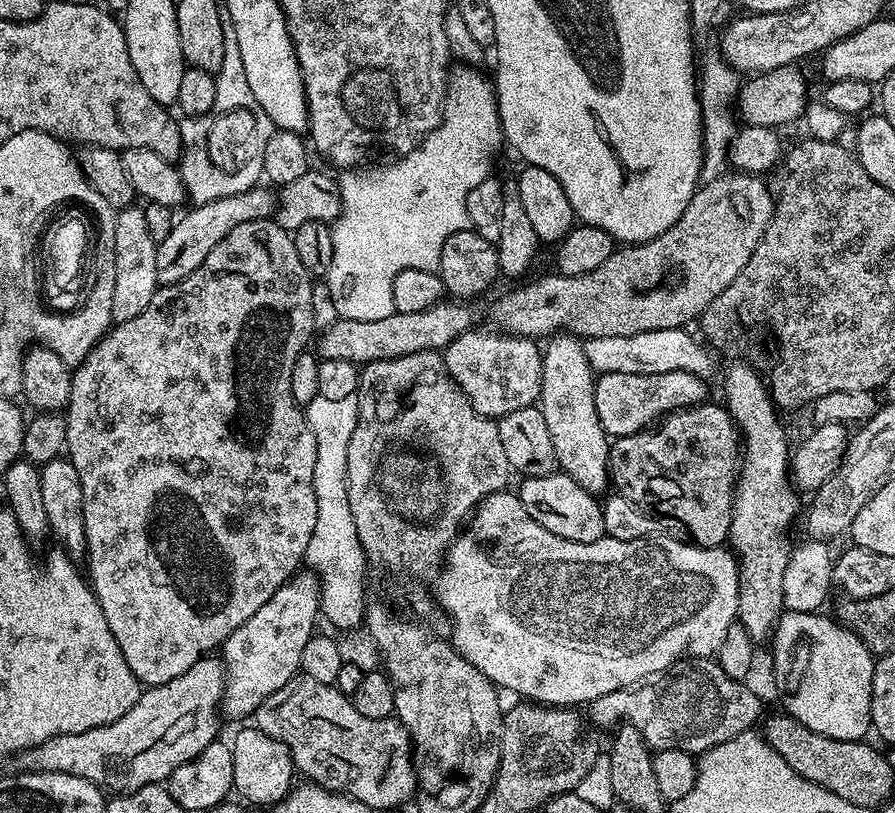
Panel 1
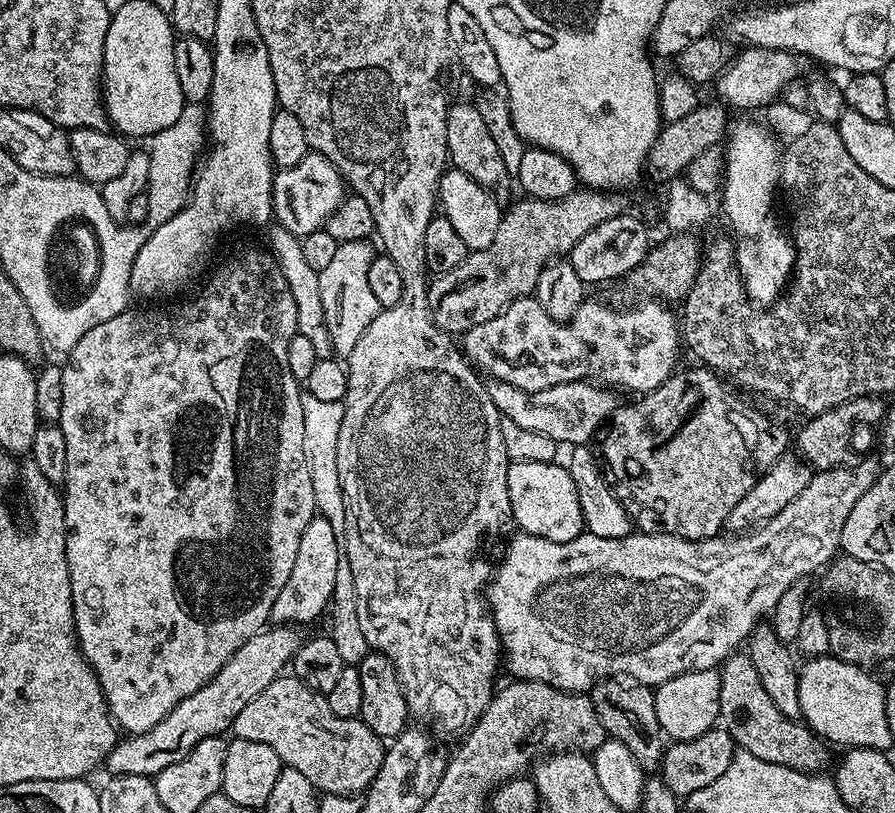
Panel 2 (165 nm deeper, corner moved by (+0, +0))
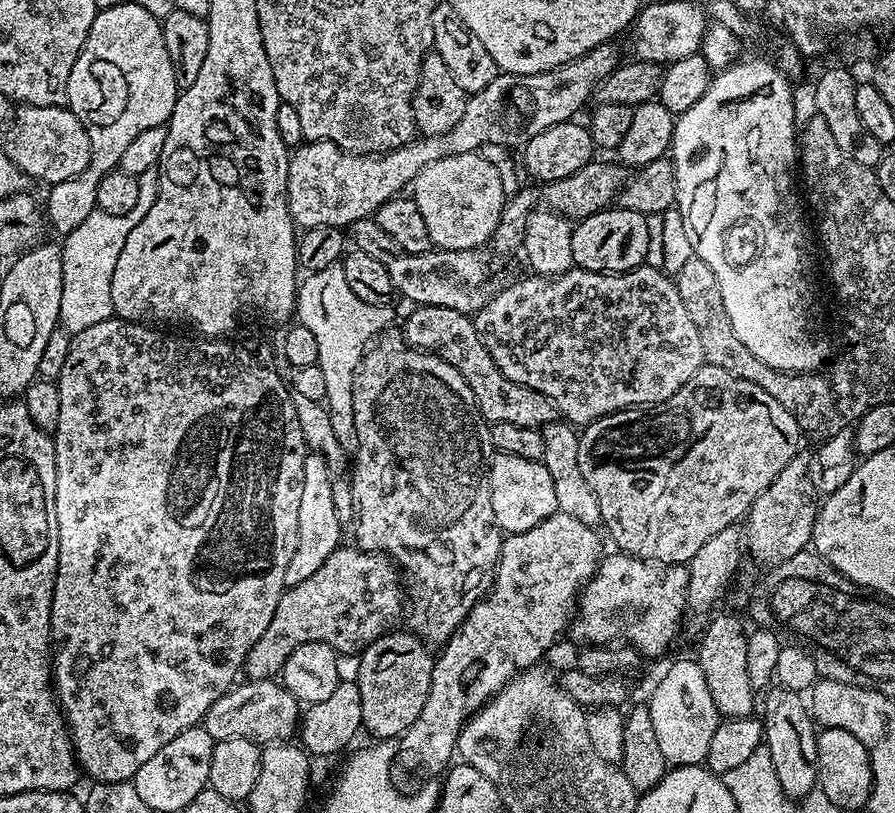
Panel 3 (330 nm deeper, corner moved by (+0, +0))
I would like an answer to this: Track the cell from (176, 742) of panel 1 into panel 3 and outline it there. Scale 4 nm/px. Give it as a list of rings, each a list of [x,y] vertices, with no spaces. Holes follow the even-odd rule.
[[[355,546],[338,547],[322,566],[318,566],[318,570],[314,570],[314,574],[310,574],[310,578],[306,578],[306,582],[285,587],[278,610],[274,610],[274,618],[270,618],[270,626],[266,626],[266,634],[254,642],[243,671],[248,680],[271,680],[283,673],[286,658],[306,642],[329,644],[337,654],[359,654],[389,631],[399,616],[401,619],[402,576],[391,559],[383,554],[363,552]]]

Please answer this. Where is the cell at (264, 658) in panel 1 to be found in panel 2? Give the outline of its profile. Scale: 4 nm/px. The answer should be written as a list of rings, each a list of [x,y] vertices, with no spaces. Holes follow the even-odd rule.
[[[319,514],[312,517],[310,526],[302,530],[302,542],[298,542],[298,558],[294,558],[294,570],[286,578],[286,586],[274,601],[272,620],[276,622],[296,622],[292,620],[316,620],[329,611],[334,582],[338,578],[338,562],[342,558],[342,544],[338,533],[326,518]]]

